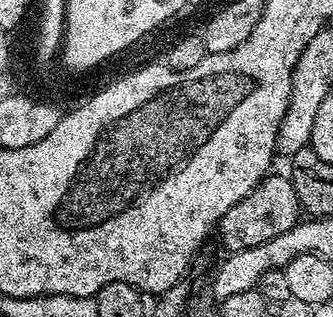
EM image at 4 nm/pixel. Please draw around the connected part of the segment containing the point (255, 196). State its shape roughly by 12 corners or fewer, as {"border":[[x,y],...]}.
{"border":[[267,174],[217,223],[227,252],[264,245],[300,221],[285,174]]}

